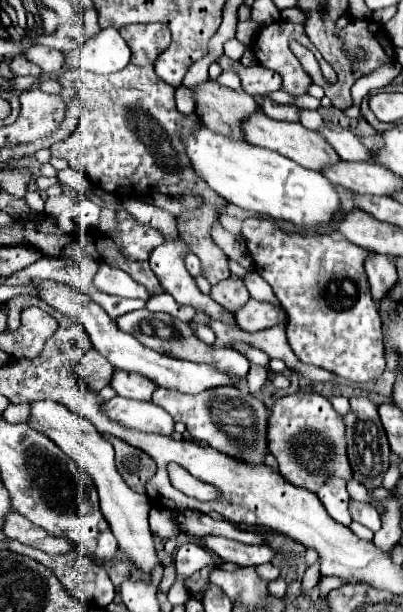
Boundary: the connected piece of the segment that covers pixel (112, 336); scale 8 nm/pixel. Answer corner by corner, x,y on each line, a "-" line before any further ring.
41,281
41,283
35,283
35,287
41,289
41,299
45,303
49,303
53,309
61,311
63,315
69,315
71,319
79,321
87,329
87,333
91,335
93,347
103,357
107,357
107,361
113,363
113,367
117,367
117,369
123,369
123,371
129,371
129,373
139,373
139,375
147,377
149,381
157,383
159,387
177,389
177,391
189,393
189,395
197,395
201,391
209,391
209,389
215,389
215,387
233,387
233,389
247,391
247,379
245,377
223,373
223,371
219,371
217,367
213,367
209,363
183,361
183,359
175,359
175,357
151,351
147,347
141,347
141,343
133,335
123,333
115,325
115,321
97,303
93,303
89,297
85,297
83,293
75,291
69,285
55,283
55,281

